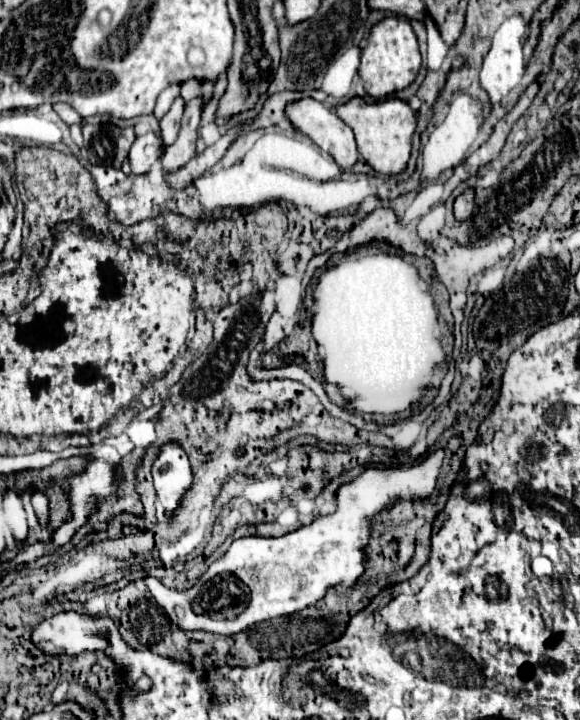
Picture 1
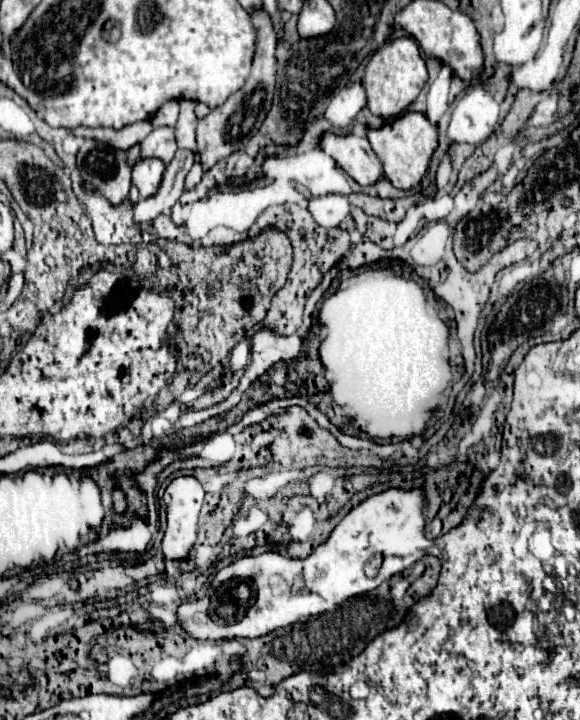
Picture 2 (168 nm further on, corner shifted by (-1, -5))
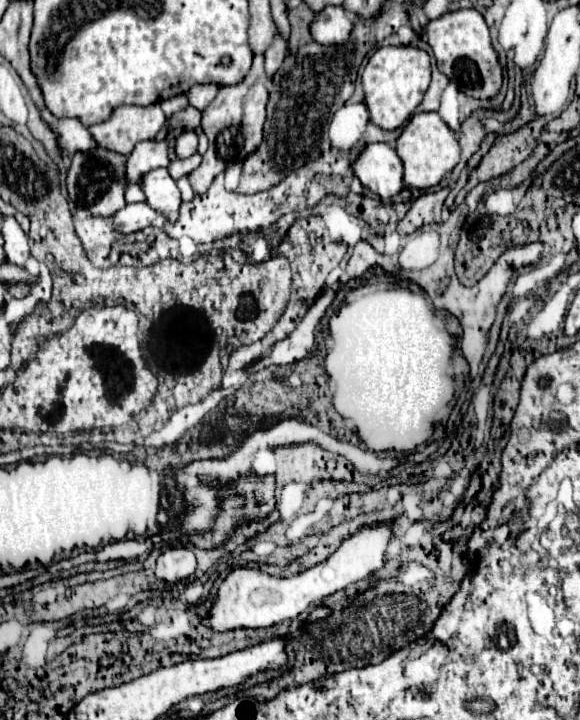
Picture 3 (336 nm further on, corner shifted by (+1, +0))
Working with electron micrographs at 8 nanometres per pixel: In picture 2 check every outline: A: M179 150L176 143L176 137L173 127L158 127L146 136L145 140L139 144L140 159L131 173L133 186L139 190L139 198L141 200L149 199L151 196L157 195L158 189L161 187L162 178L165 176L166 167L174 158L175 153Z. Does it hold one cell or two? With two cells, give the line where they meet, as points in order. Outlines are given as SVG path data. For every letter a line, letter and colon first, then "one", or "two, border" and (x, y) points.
A: two, border (140, 159), (157, 158), (166, 165)

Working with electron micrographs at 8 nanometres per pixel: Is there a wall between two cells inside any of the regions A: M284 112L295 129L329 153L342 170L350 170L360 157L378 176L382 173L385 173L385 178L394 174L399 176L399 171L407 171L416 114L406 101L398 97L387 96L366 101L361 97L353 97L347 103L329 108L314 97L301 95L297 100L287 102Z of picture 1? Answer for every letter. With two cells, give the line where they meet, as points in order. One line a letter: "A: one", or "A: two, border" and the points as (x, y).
A: two, border (332, 108), (352, 130), (359, 156)

